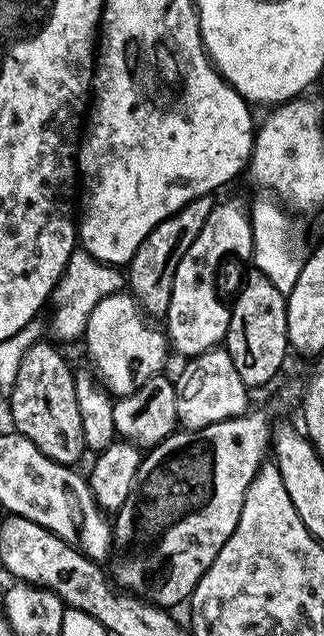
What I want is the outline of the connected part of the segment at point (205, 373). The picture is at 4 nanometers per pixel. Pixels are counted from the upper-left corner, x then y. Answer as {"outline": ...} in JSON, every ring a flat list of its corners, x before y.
{"outline":[[226,347,210,348,200,356,190,357,184,364,187,365,184,366,183,373,175,380,177,418,184,429,213,426,213,422,241,416,248,411,249,388,241,380,236,366,233,366,233,359]]}

